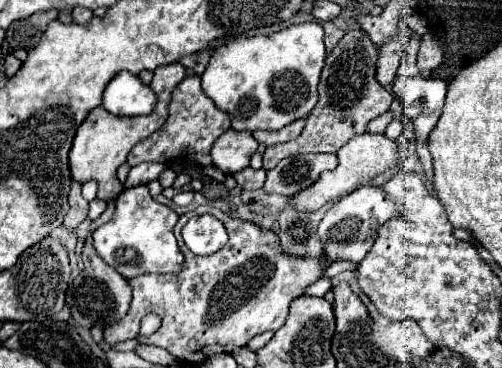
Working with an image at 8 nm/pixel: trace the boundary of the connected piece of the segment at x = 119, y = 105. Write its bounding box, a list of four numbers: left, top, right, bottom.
[102,71,156,115]

